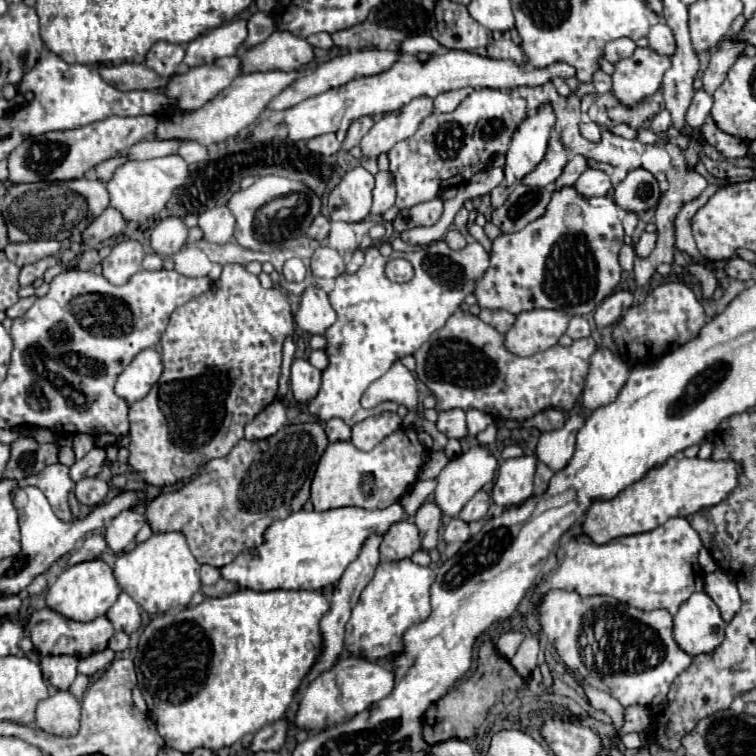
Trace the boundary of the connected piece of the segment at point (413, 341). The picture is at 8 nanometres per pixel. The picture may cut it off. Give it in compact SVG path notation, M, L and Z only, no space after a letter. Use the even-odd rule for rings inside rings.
M439 240L419 252L393 252L389 258L381 256L375 246L367 248L365 264L353 274L337 276L335 288L329 294L331 306L337 312L337 322L323 334L327 340L325 352L329 366L323 370L319 394L309 402L309 412L325 422L341 418L351 426L381 412L397 412L397 404L379 404L371 410L361 408L361 394L373 380L381 378L391 364L407 354L415 354L461 306L465 296L473 292L487 268L489 252L479 242L467 244L463 250L455 252ZM393 258L407 258L413 264L415 278L411 282L397 284L385 276L385 264Z

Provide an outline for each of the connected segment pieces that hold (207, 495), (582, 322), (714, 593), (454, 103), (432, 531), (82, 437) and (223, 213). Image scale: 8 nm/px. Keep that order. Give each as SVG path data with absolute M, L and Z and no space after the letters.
M319 422L281 428L279 434L273 436L273 448L267 440L241 440L227 456L209 460L203 472L181 490L151 500L147 504L147 520L153 532L183 532L199 564L211 564L221 568L229 564L239 552L261 546L265 542L265 530L271 526L273 520L285 520L289 514L305 506L305 502L309 500L309 486L315 474L315 466L327 444L327 434Z
M573 316L571 322L569 322L569 328L567 328L567 334L569 334L573 340L587 338L587 336L589 336L589 322L587 322L583 316Z
M721 570L707 574L705 578L705 592L713 598L713 602L719 606L721 616L725 622L729 622L741 608L741 598L735 588L735 582Z
M461 88L461 90L439 94L435 98L435 112L453 112L471 92L473 92L471 88Z
M425 502L415 514L415 524L421 532L421 544L423 550L431 550L437 546L439 538L439 526L441 526L441 508L435 502Z
M75 434L73 437L73 451L77 460L83 458L96 445L96 439L88 434Z
M215 206L199 216L199 228L205 232L207 242L227 244L235 232L235 216L227 206Z

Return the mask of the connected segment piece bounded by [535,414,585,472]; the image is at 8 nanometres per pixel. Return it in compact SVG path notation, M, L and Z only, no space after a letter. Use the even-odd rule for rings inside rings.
M571 414L563 428L555 432L543 432L539 436L535 450L537 460L547 464L553 472L563 470L575 452L575 438L579 428L583 428L583 424L585 424L585 416Z

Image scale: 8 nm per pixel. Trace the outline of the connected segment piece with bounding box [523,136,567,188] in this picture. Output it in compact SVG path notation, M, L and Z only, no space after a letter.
M553 136L549 140L549 148L547 148L545 158L541 160L541 164L533 172L529 172L523 178L523 184L543 188L561 176L565 164L567 164L567 148L563 148L563 142L557 136Z

